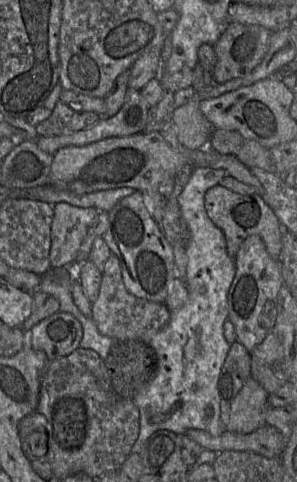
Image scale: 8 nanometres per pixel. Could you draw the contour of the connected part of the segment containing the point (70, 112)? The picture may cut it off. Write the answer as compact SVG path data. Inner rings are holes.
M58 100L51 116L35 128L39 137L68 135L93 126L101 117L95 112L77 112Z

